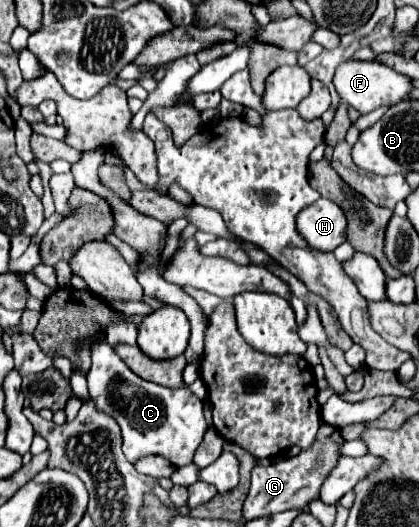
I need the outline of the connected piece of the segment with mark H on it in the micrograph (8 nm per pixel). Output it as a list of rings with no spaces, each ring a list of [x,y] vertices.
[[[319,198],[315,204],[297,214],[297,232],[319,252],[333,252],[339,244],[343,244],[345,228],[347,220],[343,210],[327,198]]]

